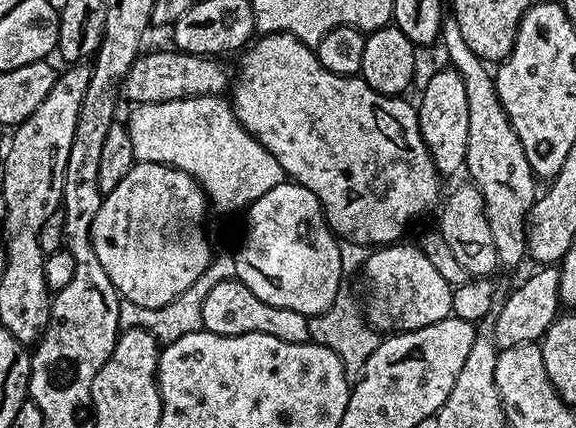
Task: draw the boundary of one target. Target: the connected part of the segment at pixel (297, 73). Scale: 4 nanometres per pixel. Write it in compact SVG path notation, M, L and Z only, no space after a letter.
M290 33L261 34L240 57L240 80L237 83L235 80L230 87L230 102L236 112L238 121L258 142L266 149L270 149L270 153L274 153L274 157L278 157L278 165L282 165L285 176L291 182L301 183L306 189L310 189L310 193L314 193L314 197L318 197L333 235L350 243L391 245L405 238L404 230L423 213L424 207L434 206L433 208L435 208L437 206L438 200L441 198L440 182L442 182L442 176L437 171L434 161L422 141L420 117L417 108L413 104L411 107L406 101L407 98L378 93L366 80L355 75L330 73L330 69L326 69L318 61L315 50L302 41L298 41L298 37L294 37Z

